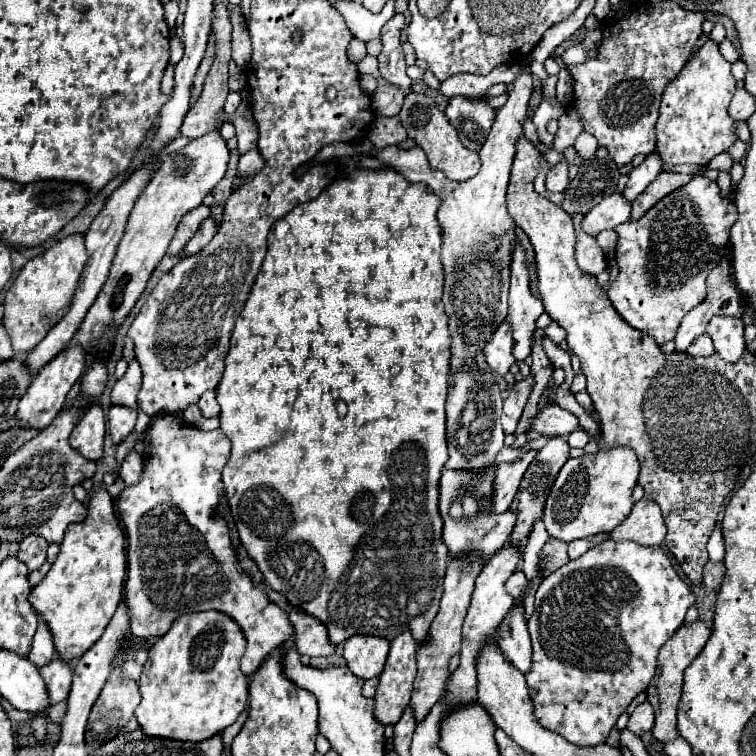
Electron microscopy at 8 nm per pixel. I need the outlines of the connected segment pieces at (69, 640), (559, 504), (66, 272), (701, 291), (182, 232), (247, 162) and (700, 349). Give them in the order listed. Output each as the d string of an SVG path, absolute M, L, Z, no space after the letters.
M98 489L88 507L88 517L70 525L56 563L32 589L28 601L52 633L56 653L62 661L82 657L104 633L124 591L126 537L116 519L108 491Z
M616 447L610 451L598 451L596 455L568 459L560 469L544 505L542 519L550 537L568 543L598 533L610 533L630 515L634 507L632 491L636 487L638 473L638 457L628 447Z
M70 235L54 243L42 257L34 257L22 267L14 285L6 293L2 319L2 325L6 327L12 339L12 347L18 355L32 351L46 337L46 333L66 315L86 259L88 255L84 247L84 237Z
M694 175L690 183L686 183L682 189L658 201L650 209L650 213L646 213L640 221L628 221L618 225L614 231L618 233L616 261L620 273L608 287L608 299L612 301L614 309L622 315L622 319L630 327L654 337L656 343L660 345L674 339L682 317L704 301L706 277L722 259L724 249L728 245L730 227L734 225L734 221L736 221L736 205L732 203L732 199L722 199L720 187L708 177Z
M200 205L198 209L192 209L190 213L186 213L186 217L182 217L178 229L176 229L176 235L168 247L168 255L176 255L180 257L182 255L182 249L186 247L186 243L190 241L190 237L196 233L196 229L200 227L200 223L204 221L204 217L210 215L210 209L206 205Z
M252 149L252 151L246 151L246 153L240 157L238 175L250 177L250 175L256 175L262 167L264 167L264 159L260 157L258 149Z
M704 333L704 335L696 337L696 339L688 345L686 353L692 355L692 357L710 357L710 355L714 353L714 345L712 345L710 337Z

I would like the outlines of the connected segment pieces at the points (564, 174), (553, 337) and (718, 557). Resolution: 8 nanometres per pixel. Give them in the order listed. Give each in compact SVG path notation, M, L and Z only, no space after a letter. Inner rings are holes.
M562 161L560 165L552 167L548 177L546 177L546 189L552 191L552 193L562 193L568 185L570 177L568 177L568 167L566 167L566 161Z
M552 321L552 323L546 327L546 337L548 337L554 345L560 345L560 343L564 341L566 333L562 331L562 327L560 327L556 321Z
M720 527L714 529L710 541L708 541L708 555L712 561L722 561L724 559L724 543L722 543L722 531Z

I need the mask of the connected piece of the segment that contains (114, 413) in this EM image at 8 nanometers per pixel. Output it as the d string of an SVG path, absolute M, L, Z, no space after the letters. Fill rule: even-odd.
M114 405L108 411L108 433L114 445L120 445L132 431L134 431L134 423L136 423L138 411L130 409L130 407L120 407Z

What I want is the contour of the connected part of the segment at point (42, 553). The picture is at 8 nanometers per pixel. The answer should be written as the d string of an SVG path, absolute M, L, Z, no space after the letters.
M28 535L24 537L24 541L20 543L20 553L18 553L18 559L22 563L26 563L26 567L32 571L36 567L40 567L44 561L46 561L46 541L38 535Z

